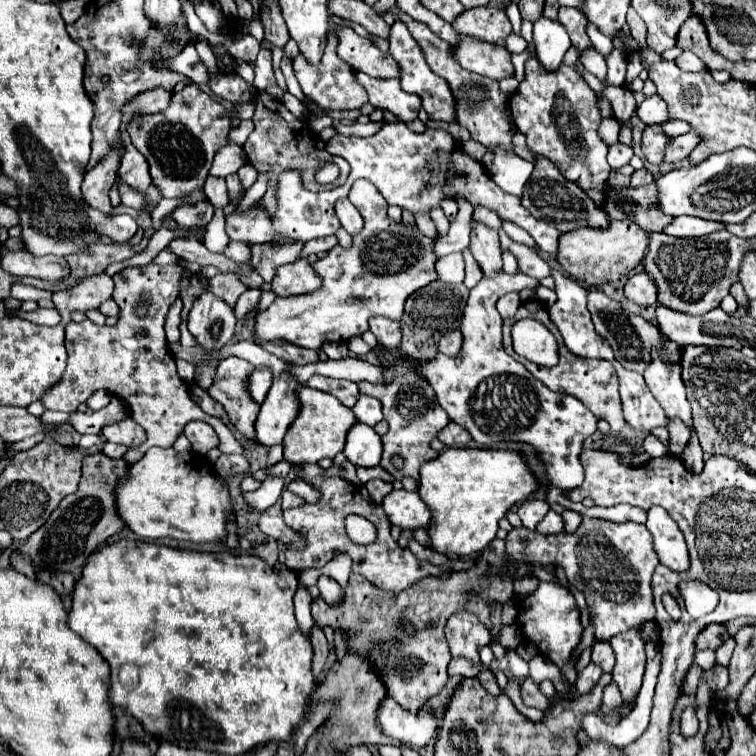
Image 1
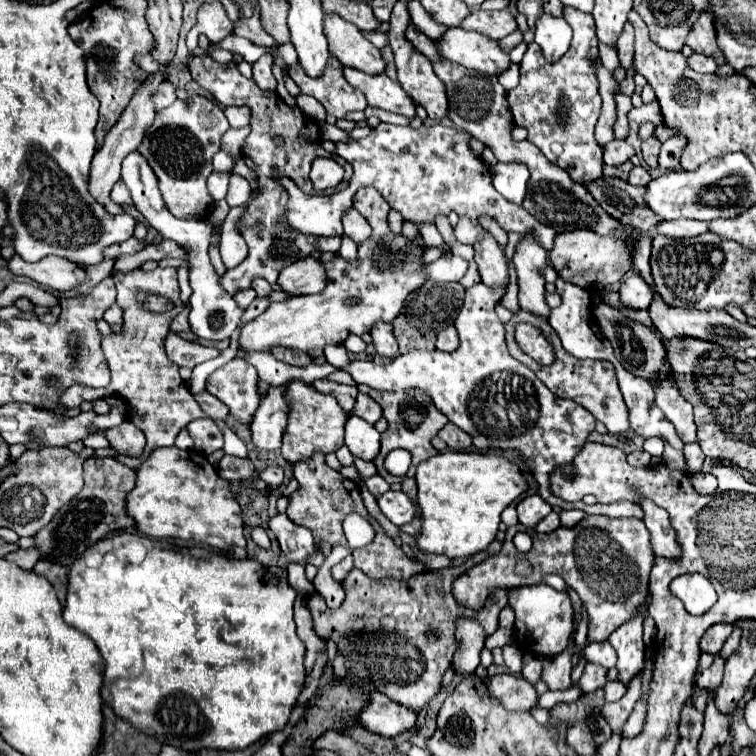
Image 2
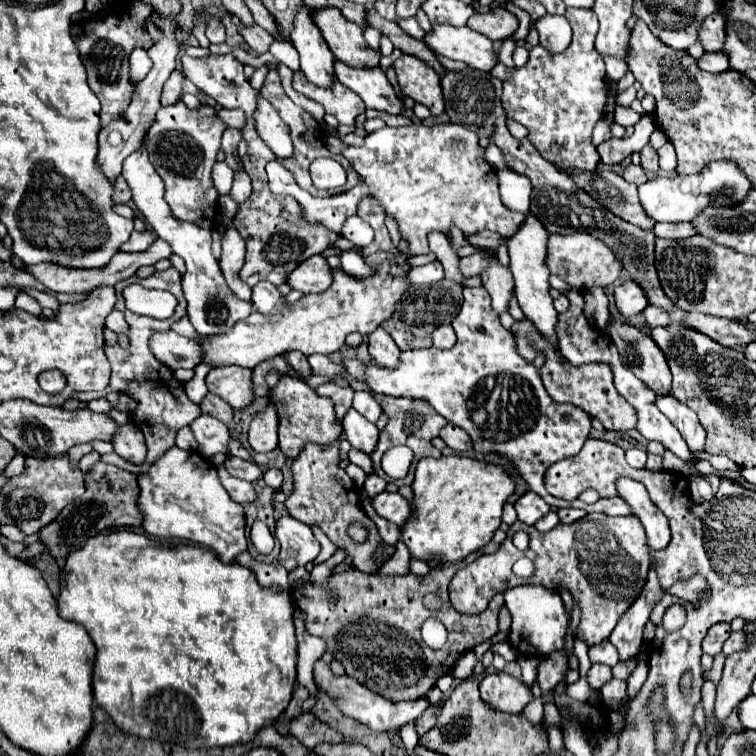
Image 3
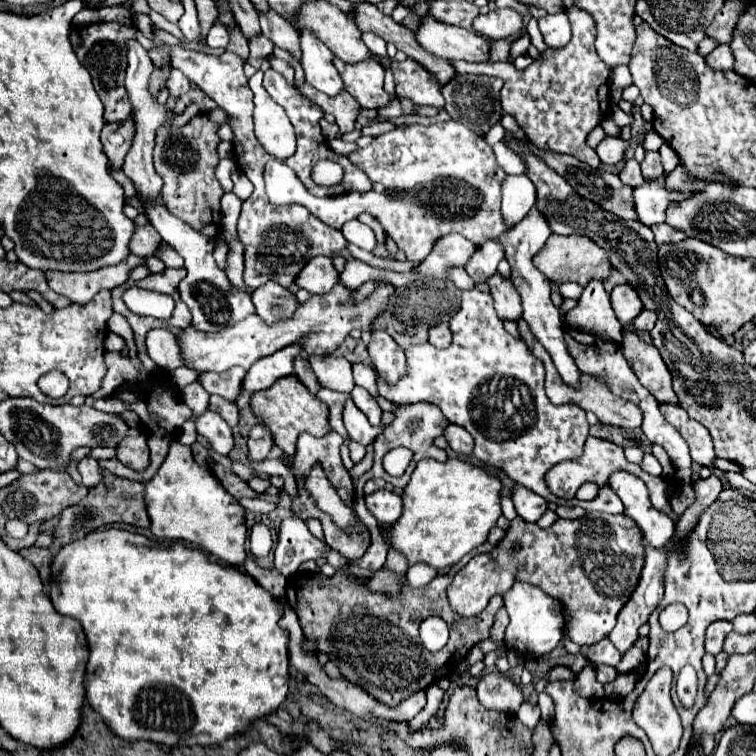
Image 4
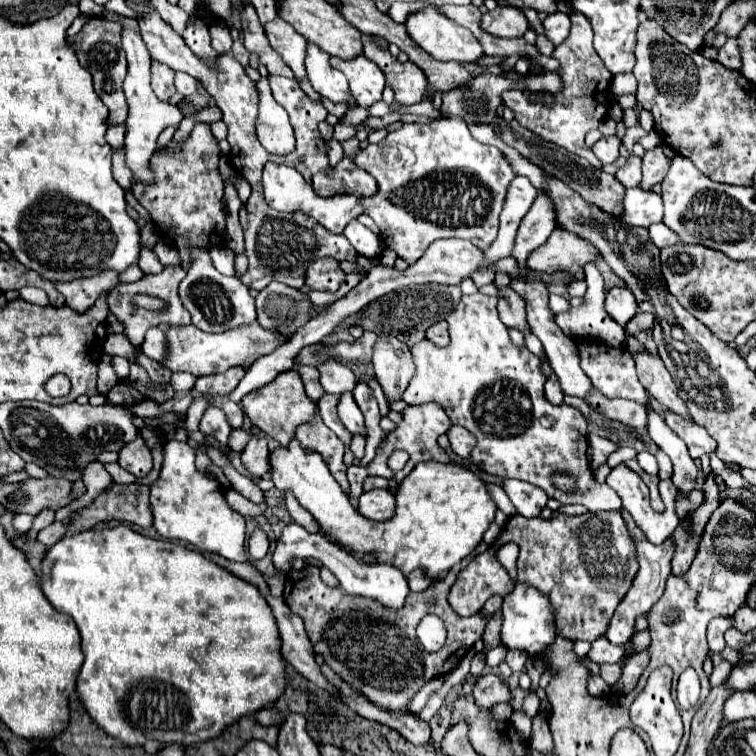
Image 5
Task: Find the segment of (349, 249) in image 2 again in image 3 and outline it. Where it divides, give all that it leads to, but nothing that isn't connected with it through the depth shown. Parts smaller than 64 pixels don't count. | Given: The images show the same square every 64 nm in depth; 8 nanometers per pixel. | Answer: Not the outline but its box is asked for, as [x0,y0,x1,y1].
[340,248,370,278]

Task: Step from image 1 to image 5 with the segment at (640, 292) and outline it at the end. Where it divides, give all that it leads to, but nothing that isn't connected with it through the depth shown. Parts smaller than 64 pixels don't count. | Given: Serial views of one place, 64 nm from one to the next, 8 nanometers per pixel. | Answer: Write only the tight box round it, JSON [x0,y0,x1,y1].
[606,286,638,326]

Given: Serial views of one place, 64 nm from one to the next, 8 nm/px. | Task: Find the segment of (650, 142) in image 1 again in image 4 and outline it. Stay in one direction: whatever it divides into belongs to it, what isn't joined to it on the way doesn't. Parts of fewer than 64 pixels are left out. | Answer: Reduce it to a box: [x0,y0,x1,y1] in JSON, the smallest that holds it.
[642,152,664,180]

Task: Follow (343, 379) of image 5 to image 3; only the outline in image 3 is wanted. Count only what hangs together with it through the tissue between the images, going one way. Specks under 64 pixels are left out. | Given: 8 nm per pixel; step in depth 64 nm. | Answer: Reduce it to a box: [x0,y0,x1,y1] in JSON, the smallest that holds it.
[308,354,344,376]

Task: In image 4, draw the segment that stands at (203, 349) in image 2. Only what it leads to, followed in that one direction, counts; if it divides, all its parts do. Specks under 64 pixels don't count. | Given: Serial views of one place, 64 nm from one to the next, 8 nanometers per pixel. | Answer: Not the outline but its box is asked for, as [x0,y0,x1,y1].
[146,330,184,370]

